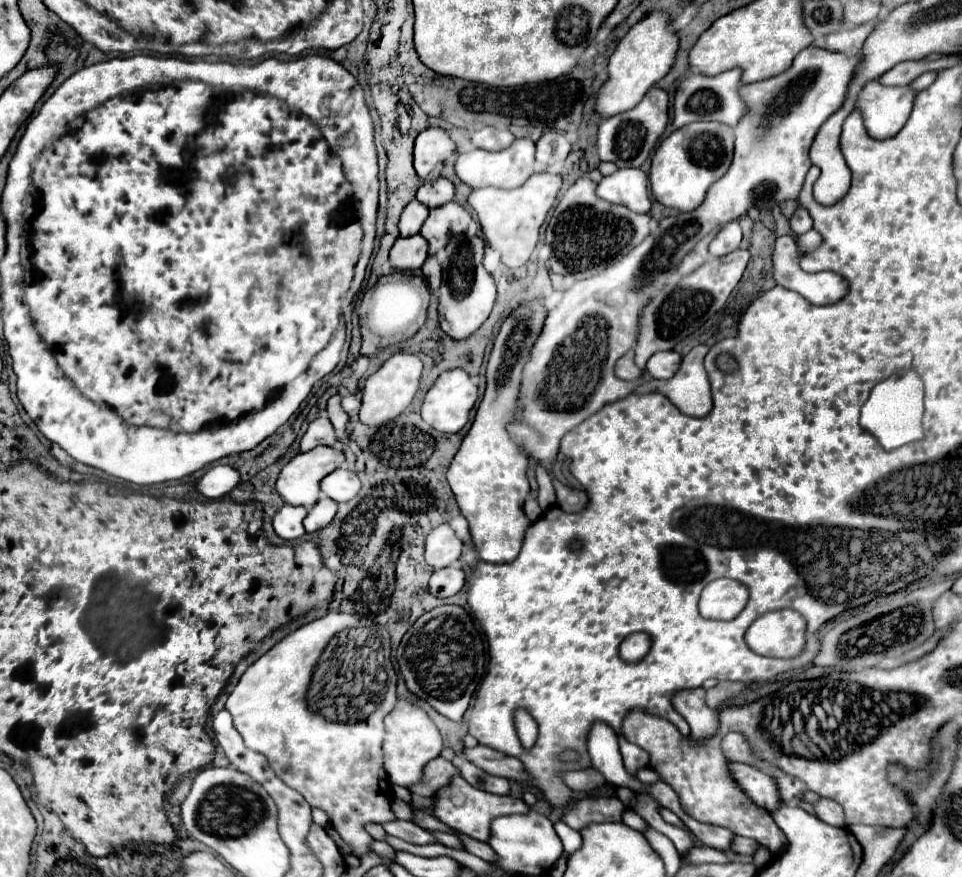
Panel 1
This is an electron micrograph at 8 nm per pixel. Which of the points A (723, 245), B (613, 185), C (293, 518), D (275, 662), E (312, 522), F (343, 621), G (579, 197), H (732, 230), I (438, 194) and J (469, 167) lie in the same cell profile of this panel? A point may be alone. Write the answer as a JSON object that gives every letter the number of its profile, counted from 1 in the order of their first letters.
{"A":1,"B":2,"C":3,"D":4,"E":5,"F":4,"G":6,"H":1,"I":7,"J":8}

